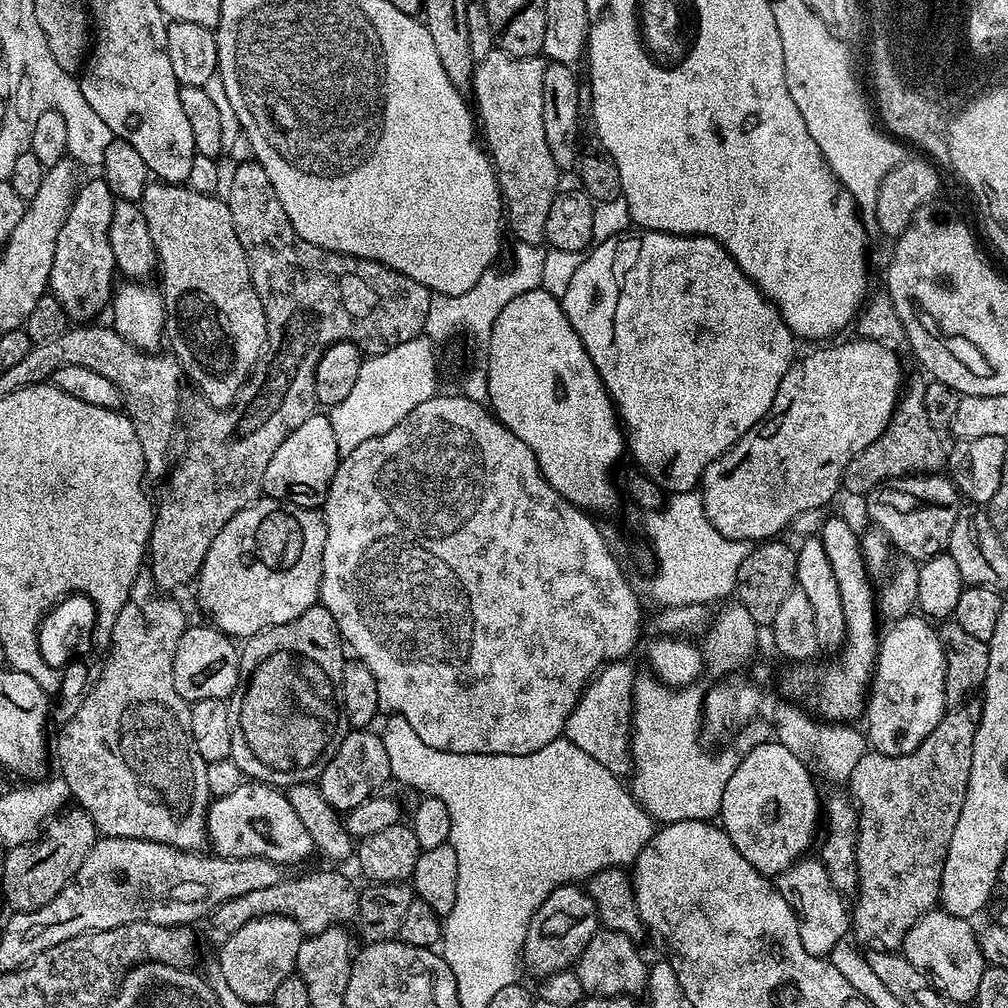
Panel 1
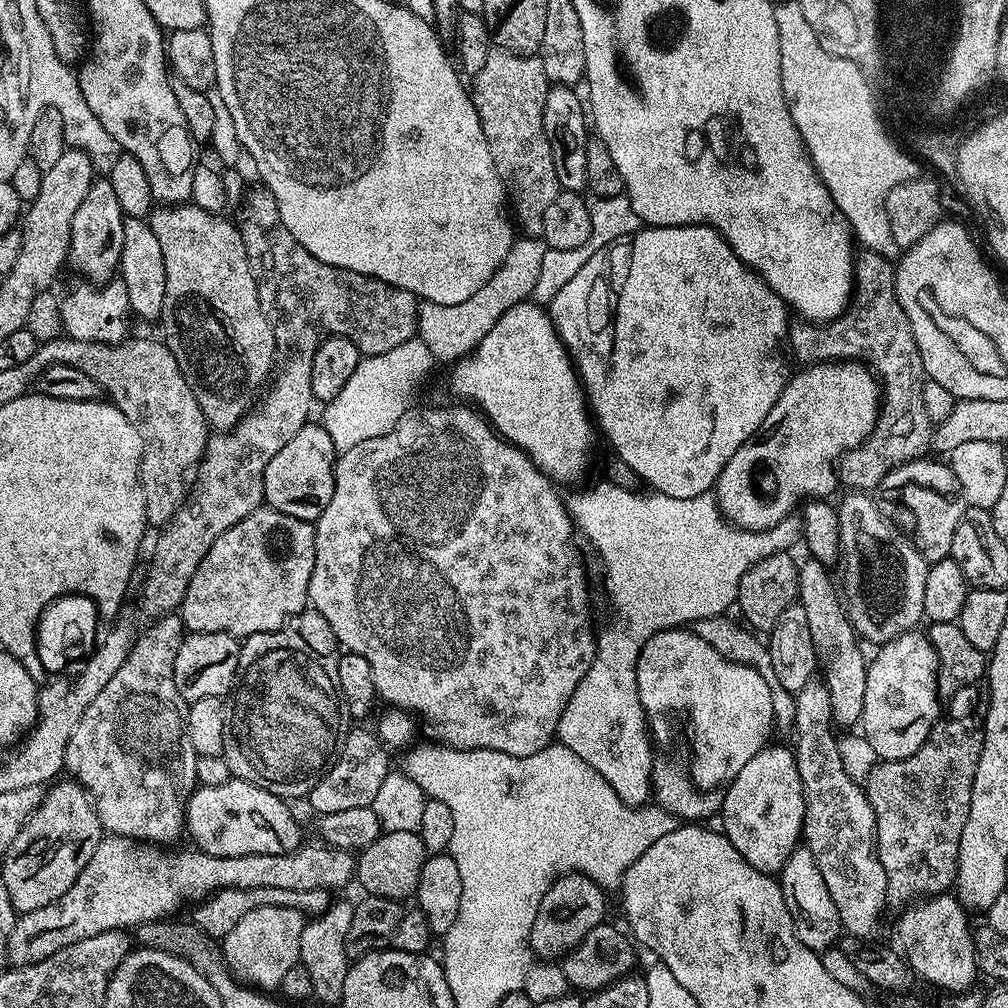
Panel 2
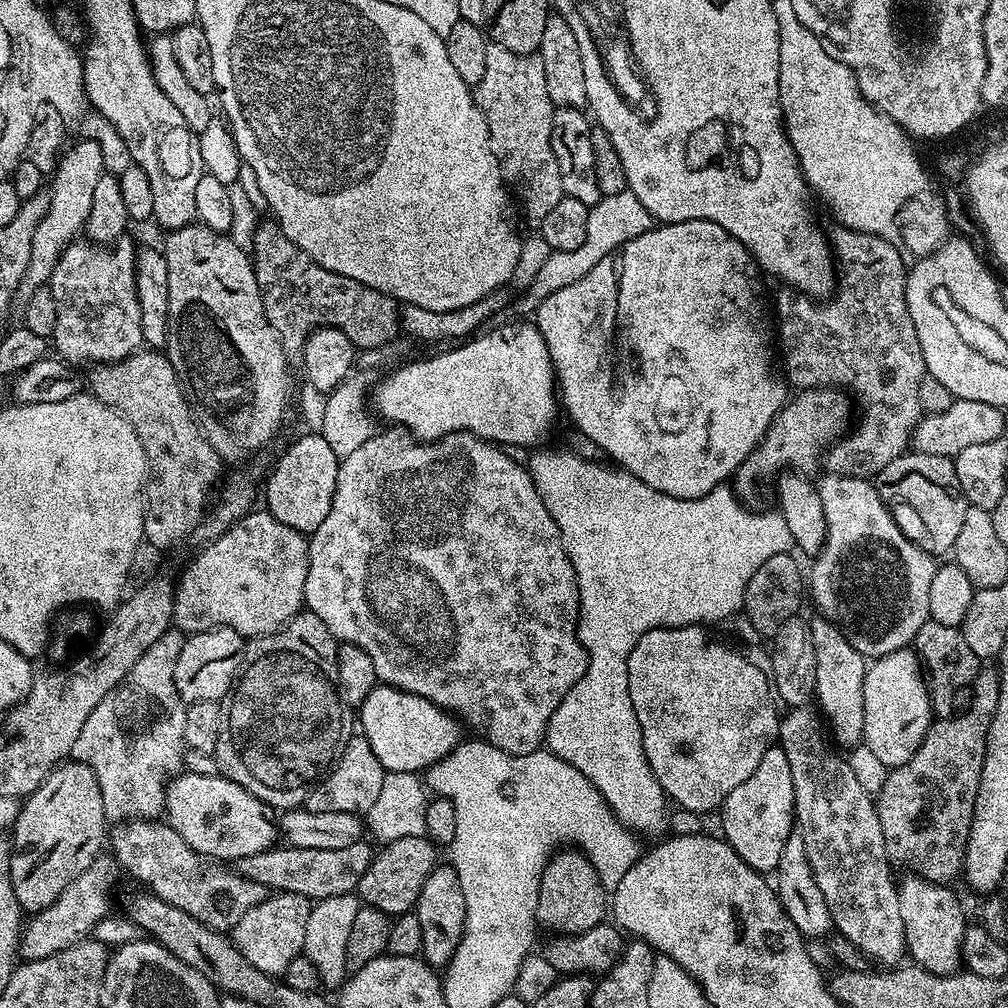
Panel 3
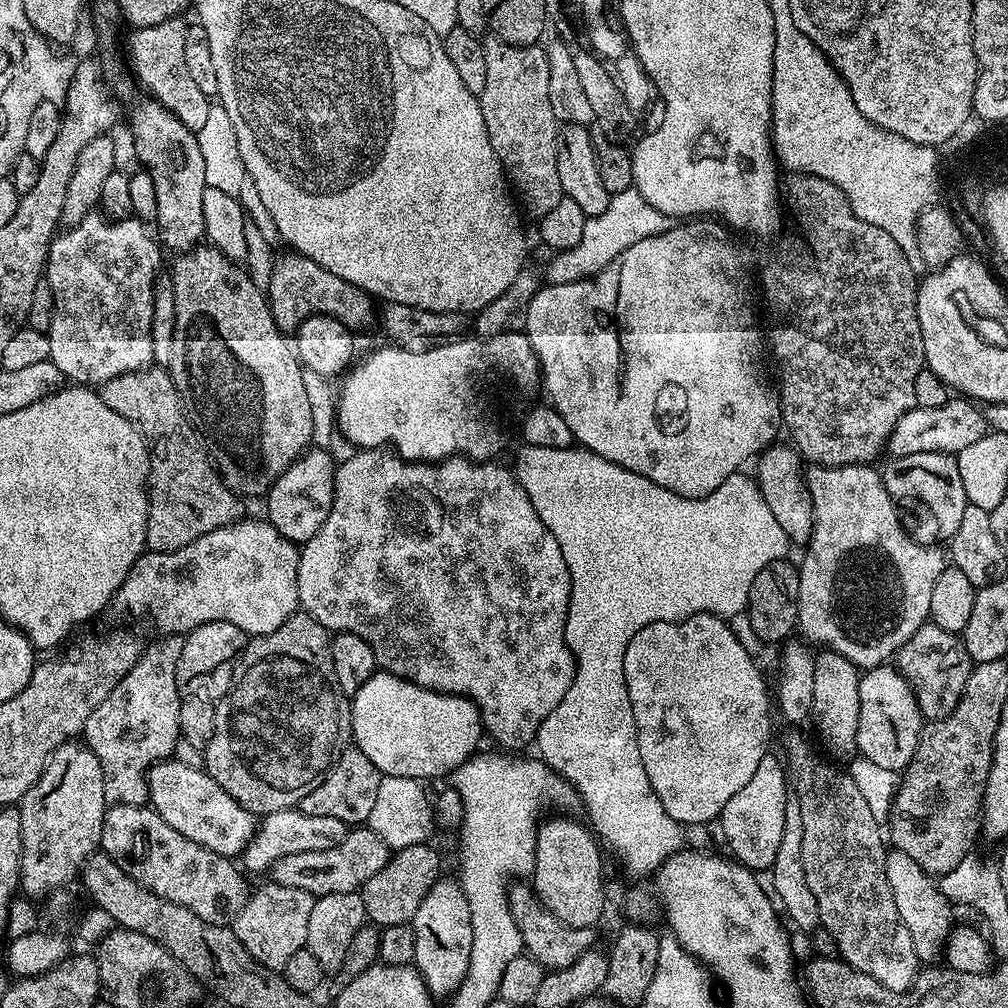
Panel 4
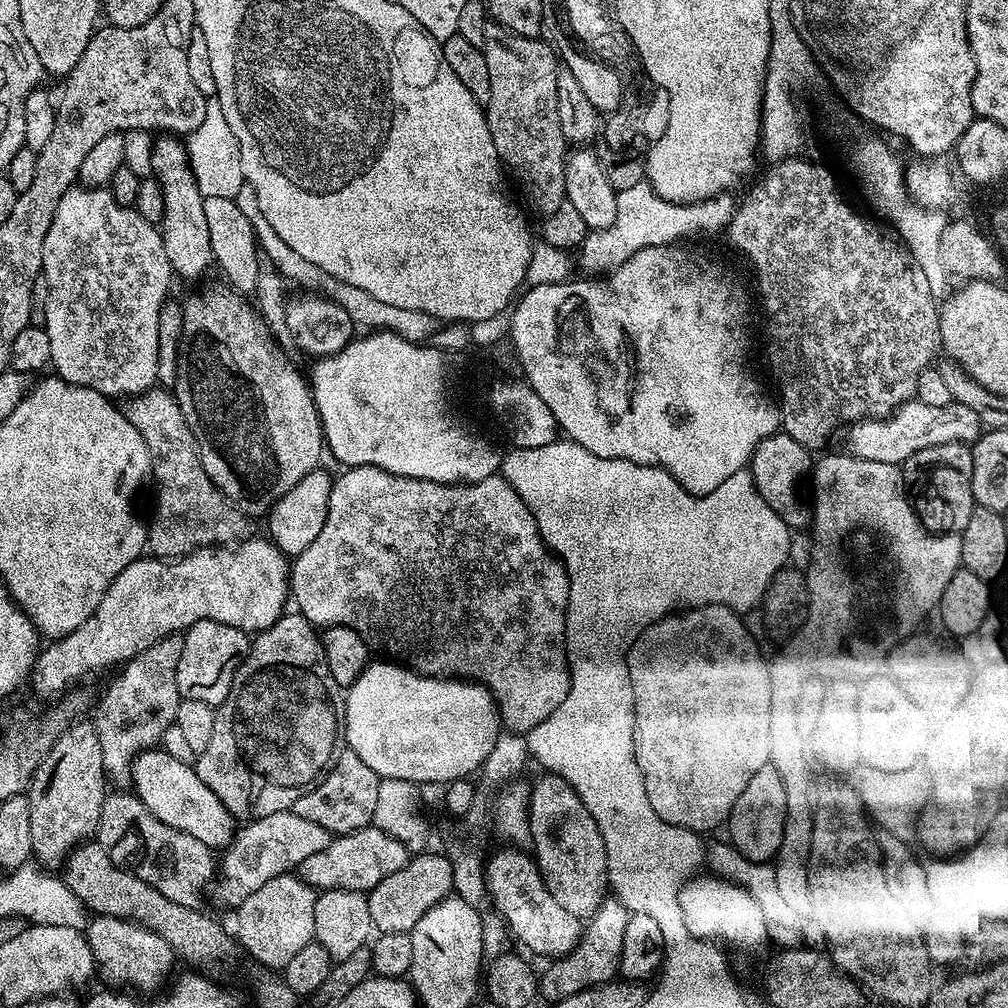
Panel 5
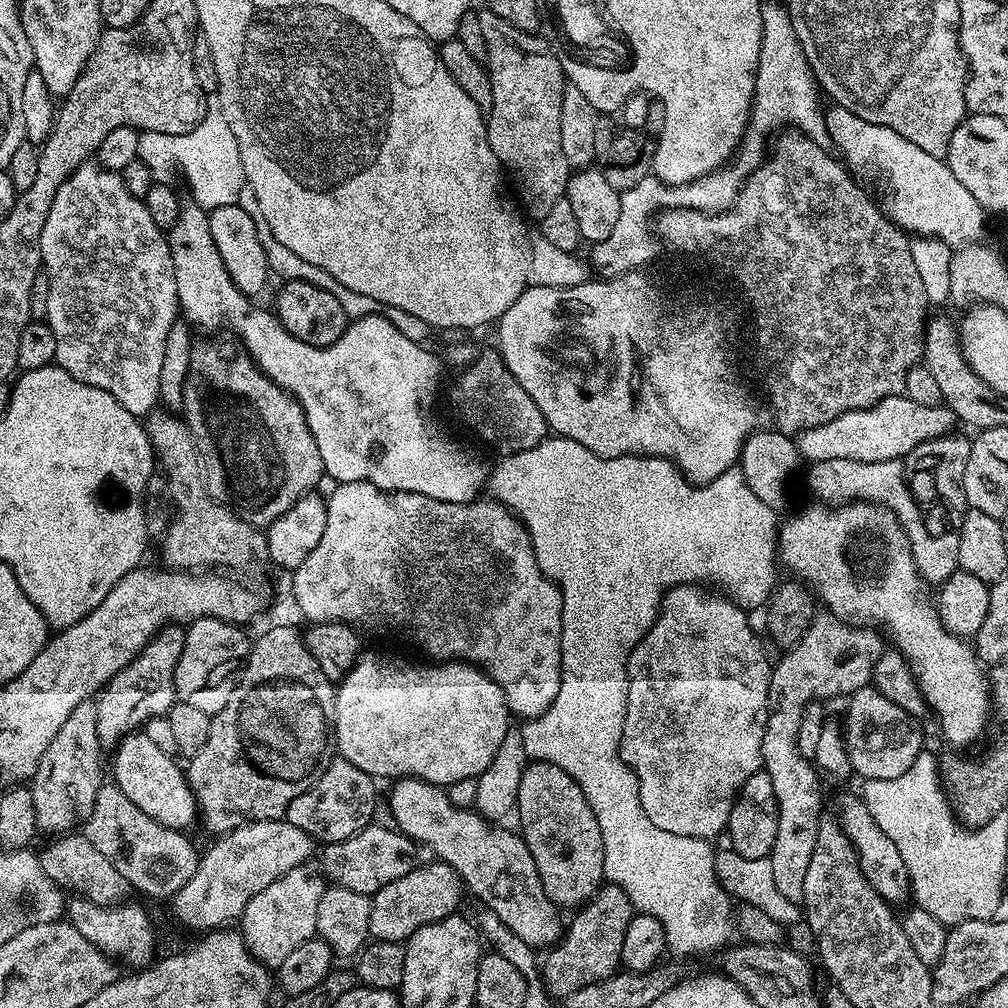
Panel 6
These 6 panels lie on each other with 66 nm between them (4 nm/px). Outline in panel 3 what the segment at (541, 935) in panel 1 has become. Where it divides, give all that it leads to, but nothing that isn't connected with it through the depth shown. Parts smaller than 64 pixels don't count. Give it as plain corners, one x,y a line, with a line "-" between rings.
556,850
548,857
548,864
540,879
536,919
541,929
549,928
549,933
562,936
577,936
594,926
605,923
606,893
600,881
600,875
594,870
594,866
583,852
579,850

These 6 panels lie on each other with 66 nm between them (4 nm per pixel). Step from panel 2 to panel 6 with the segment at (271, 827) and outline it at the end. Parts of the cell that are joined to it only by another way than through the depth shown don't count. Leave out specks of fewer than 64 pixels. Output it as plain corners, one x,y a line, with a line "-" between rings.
142,734
125,736
119,744
115,745
113,752
116,753
112,756
111,779
116,787
122,790
122,794
126,794
126,798
130,798
134,802
134,806
138,806
142,810
142,814
154,818
154,822
158,822
162,826
177,830
188,830
192,823
197,823
196,796
193,794
190,785
188,785
185,769
181,765
179,768
173,757
167,756
162,750
158,750
158,746
154,746
154,742
150,742
150,738
146,738

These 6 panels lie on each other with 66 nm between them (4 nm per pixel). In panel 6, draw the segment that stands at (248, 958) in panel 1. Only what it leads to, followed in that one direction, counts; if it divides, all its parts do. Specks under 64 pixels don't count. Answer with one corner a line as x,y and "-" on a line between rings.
301,866
282,874
266,890
254,894
250,902
246,902
246,910
238,921
238,931
244,938
244,944
253,957
266,966
279,966
286,962
286,957
293,950
298,950
302,942
313,939
317,935
318,902
322,902
322,894
326,880
319,871
311,872
311,867

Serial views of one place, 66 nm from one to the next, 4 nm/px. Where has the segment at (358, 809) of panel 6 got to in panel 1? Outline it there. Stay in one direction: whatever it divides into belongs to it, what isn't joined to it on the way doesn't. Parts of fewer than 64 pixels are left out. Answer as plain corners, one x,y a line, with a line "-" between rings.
348,730
341,735
334,758
330,758
322,770
318,787
328,805
341,814
347,814
354,810
354,806
362,806
362,802
377,795
383,789
380,787
391,780
390,761
380,735
372,730

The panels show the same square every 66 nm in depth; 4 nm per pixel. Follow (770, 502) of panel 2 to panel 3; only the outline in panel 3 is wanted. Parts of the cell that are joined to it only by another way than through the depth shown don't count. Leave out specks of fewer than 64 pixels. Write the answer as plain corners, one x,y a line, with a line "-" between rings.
825,386
822,388
805,388
797,391
785,403
784,408
774,419
766,430
766,434
760,439
760,444
742,462
742,466
737,470
734,477
734,491
740,498
740,503
753,509
760,510
764,504
773,499
774,485
778,477
785,470
795,470
807,473
808,468
817,467
821,459
822,450
827,449
828,445
839,440
841,436
849,431
850,425
854,420
854,404
848,401
849,393
835,386

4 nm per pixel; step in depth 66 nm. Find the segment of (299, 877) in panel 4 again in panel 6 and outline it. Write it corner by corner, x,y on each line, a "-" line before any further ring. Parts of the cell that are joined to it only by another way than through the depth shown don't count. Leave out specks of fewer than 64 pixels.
379,822
367,824
362,830
358,830
358,834
342,842
329,844
323,851
323,875
335,887
354,890
369,898
382,886
394,882
394,878
402,878
402,874
410,874
410,870
418,867
418,848
412,839
395,827
383,828

